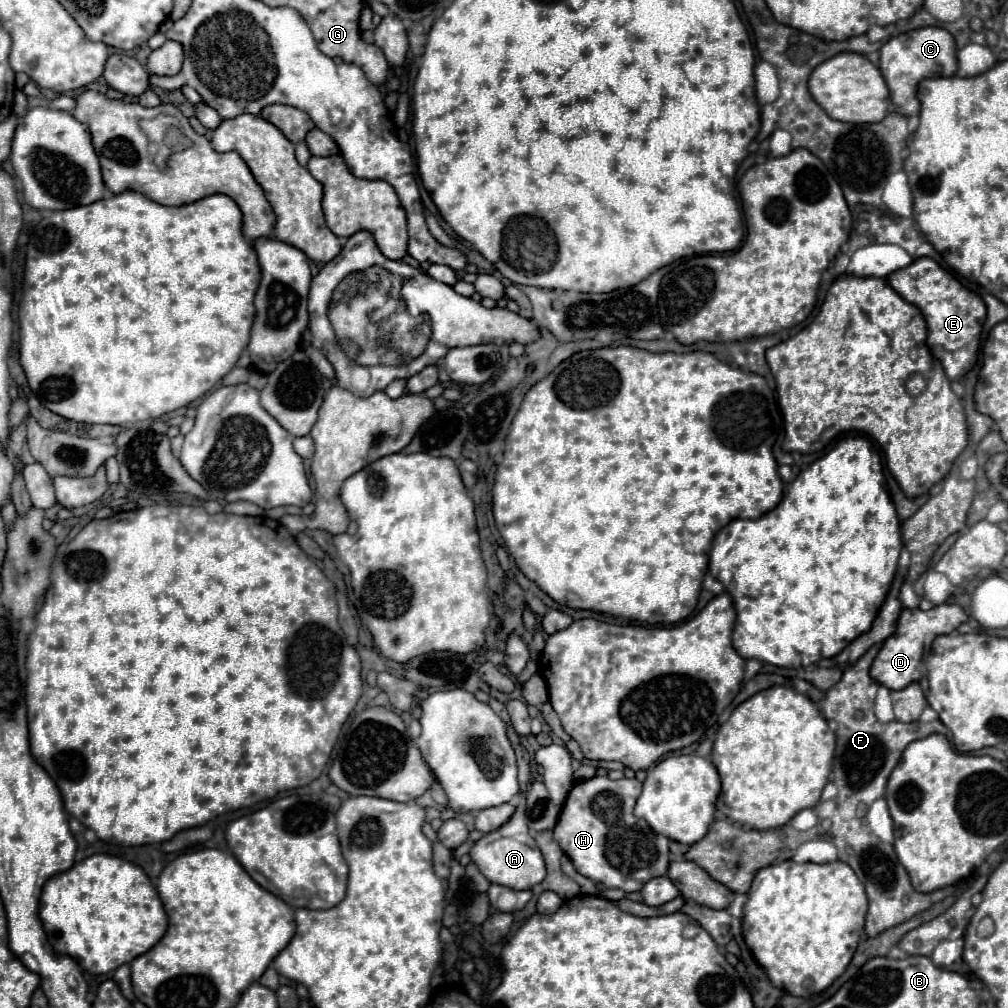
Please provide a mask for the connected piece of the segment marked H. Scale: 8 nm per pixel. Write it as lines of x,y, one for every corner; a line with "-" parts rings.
593,777
587,781
577,781
573,789
567,795
567,801
563,805
563,811
559,815
559,821
553,829
555,841
561,845
563,853
571,859
577,873
583,877
599,883
607,889
623,889
623,891
639,891
649,879
667,875
669,869
669,839
665,835
655,833
647,821
637,819
633,815
635,801
641,793
641,783
637,779
609,779
609,777

